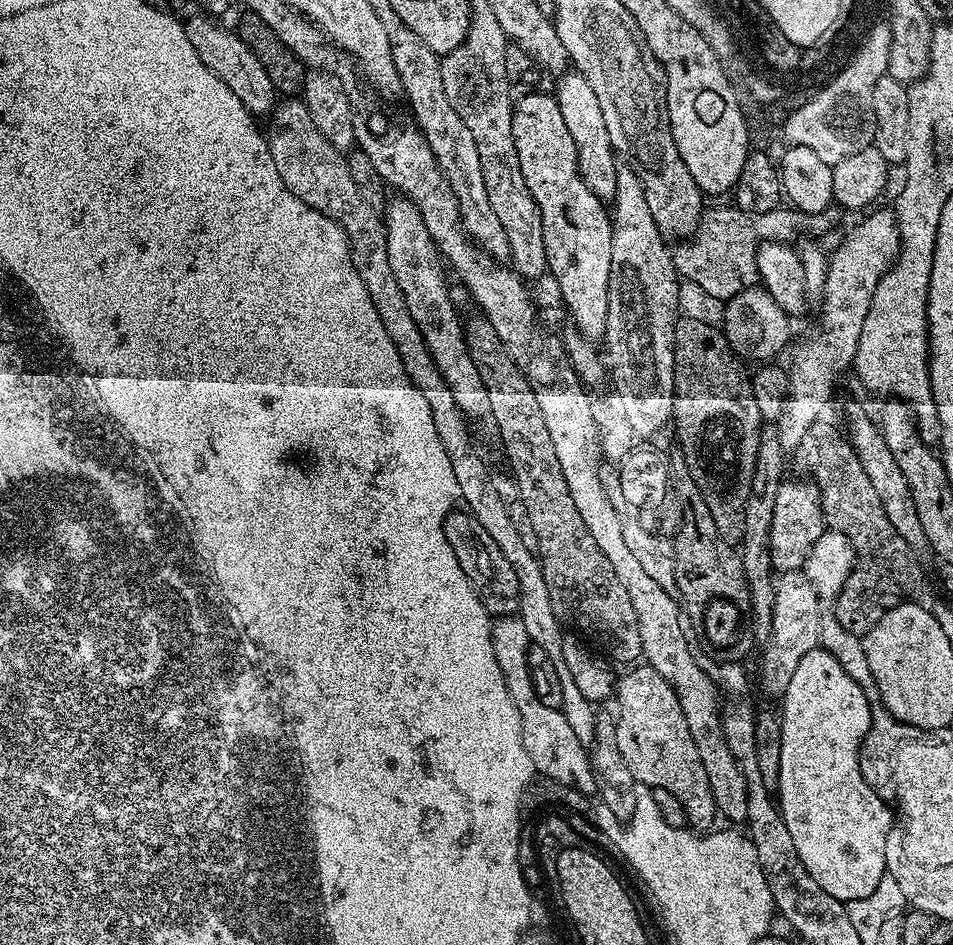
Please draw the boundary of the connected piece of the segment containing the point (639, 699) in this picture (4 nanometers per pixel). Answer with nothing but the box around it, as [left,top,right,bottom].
[616,666,718,829]

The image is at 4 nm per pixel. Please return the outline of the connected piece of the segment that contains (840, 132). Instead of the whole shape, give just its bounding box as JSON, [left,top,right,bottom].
[782,26,890,165]

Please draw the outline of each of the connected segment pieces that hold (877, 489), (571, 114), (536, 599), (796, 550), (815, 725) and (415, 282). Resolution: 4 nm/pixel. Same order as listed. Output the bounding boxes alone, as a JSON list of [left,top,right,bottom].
[[848,404,928,554],[554,71,618,201],[479,520,579,692],[769,479,826,573],[778,646,894,902],[382,195,491,422]]

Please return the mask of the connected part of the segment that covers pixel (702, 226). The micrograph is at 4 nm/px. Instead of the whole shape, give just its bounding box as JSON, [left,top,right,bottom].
[671,206,842,302]

